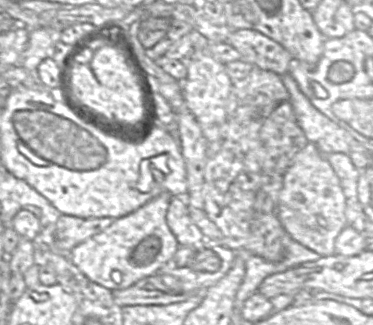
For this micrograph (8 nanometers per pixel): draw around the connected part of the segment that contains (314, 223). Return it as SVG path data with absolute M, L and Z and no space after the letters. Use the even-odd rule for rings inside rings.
M311 142L291 161L278 196L277 216L285 231L321 257L335 255L335 240L347 226L345 197L340 180L326 156Z

